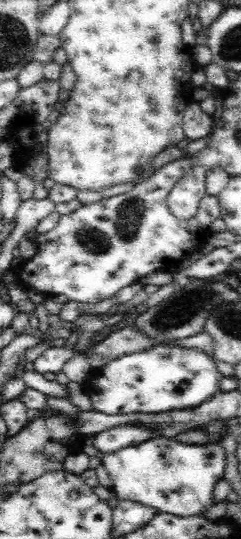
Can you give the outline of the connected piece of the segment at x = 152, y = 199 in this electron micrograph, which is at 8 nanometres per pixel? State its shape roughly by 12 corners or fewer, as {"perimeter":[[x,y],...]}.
{"perimeter":[[193,156],[60,215],[17,282],[79,310],[175,271],[213,236],[166,199]]}

